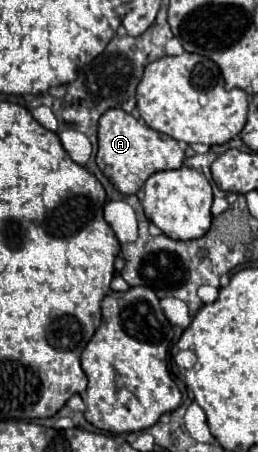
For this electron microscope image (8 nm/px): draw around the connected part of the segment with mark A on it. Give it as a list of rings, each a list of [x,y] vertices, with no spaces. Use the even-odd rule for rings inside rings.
[[[109,109],[99,119],[99,149],[97,165],[105,177],[125,195],[137,193],[145,181],[165,169],[179,169],[185,159],[185,145],[173,137],[147,127],[141,119],[125,113],[123,109]]]

